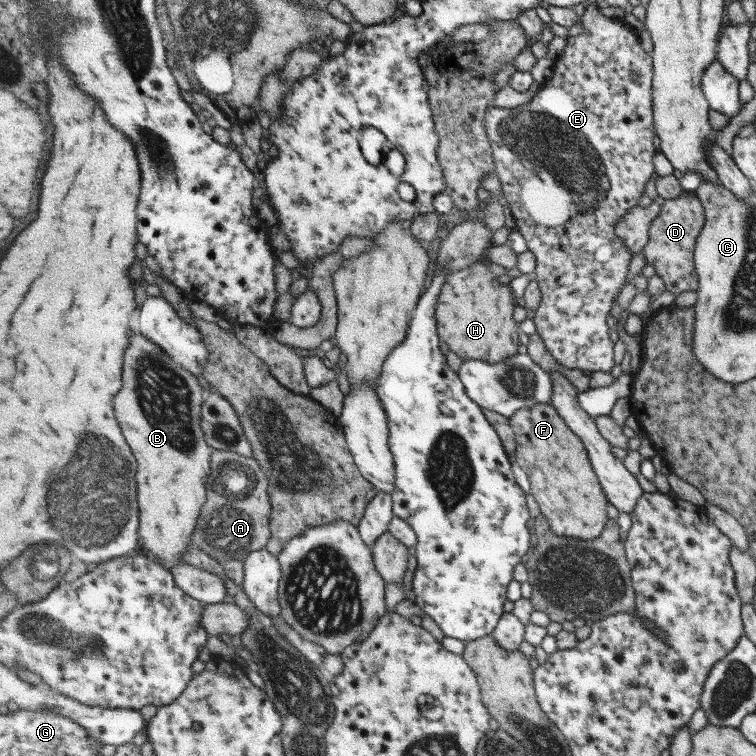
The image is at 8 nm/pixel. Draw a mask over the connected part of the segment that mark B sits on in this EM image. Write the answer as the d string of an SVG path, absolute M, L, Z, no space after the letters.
M130 332L131 344L125 352L125 388L117 394L117 420L121 420L121 428L125 432L125 438L129 440L129 446L133 448L135 456L138 460L138 469L136 480L138 482L138 504L141 507L141 538L143 542L142 552L147 553L149 556L155 558L157 562L161 563L165 568L171 570L175 565L180 565L186 562L184 556L192 546L192 534L196 531L197 523L200 522L202 508L208 499L208 489L210 487L211 477L215 473L213 468L212 451L213 447L208 445L207 437L202 429L202 407L203 402L203 388L197 380L197 375L189 372L182 364L176 363L169 353L161 348L155 341L146 337L143 333Z

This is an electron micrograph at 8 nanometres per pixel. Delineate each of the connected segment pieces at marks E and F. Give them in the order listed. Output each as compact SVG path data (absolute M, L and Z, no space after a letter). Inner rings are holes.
M595 3L584 9L581 22L587 33L566 38L564 50L554 62L551 79L541 84L529 102L522 106L509 109L494 106L489 108L485 116L485 127L491 134L491 120L501 120L503 142L515 154L519 154L525 166L545 168L547 172L553 172L555 178L559 174L559 178L563 180L557 182L569 184L569 190L573 194L605 194L605 200L599 202L599 208L595 212L585 212L589 214L589 218L571 218L571 222L563 226L563 234L569 232L567 238L575 242L567 244L567 250L573 252L571 256L579 252L581 258L569 258L567 250L549 252L547 248L535 248L531 246L531 240L528 250L532 251L538 260L535 280L539 283L542 299L536 309L534 321L546 350L563 367L589 372L600 370L607 374L615 366L615 342L609 336L607 318L613 310L615 296L627 284L633 260L633 254L619 238L615 224L626 218L626 214L639 204L636 200L641 200L647 182L655 174L653 158L659 152L655 148L653 120L653 83L656 70L652 53L643 48L638 32L628 23L604 16ZM635 73L638 74L636 79L633 78Z
M539 403L529 408L523 407L510 418L510 425L515 431L518 442L514 462L519 464L529 475L532 494L539 504L541 512L548 518L554 534L585 539L586 541L595 540L601 536L609 520L609 512L607 512L609 500L598 474L594 471L588 449L583 444L581 437L569 428L564 417L553 405L548 403Z

